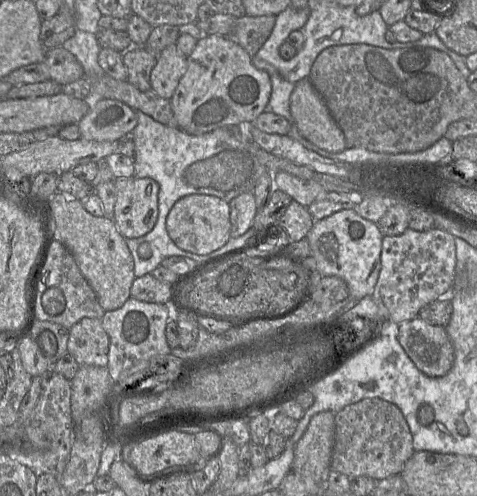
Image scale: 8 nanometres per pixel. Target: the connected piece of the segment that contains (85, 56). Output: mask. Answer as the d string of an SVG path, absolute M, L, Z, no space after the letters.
M76 30L61 47L77 58L88 82L106 75L98 63L100 46L94 34Z

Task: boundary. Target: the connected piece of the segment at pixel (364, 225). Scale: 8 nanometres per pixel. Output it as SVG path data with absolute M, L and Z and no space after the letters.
M343 209L315 221L306 236L310 246L310 256L315 268L324 276L343 279L350 297L361 300L372 296L381 270L383 235L376 223L361 217L354 209Z

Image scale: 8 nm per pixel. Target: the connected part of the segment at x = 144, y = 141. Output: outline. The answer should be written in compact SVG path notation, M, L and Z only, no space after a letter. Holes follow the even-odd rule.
M136 111L136 115L137 125L130 135L135 145L134 176L155 180L159 184L159 193L158 217L154 228L142 237L125 239L134 261L135 278L151 274L165 258L171 256L186 257L200 262L228 251L239 239L230 238L227 244L205 255L180 249L169 237L166 219L176 201L187 195L211 195L229 203L242 193L253 192L257 180L267 172L267 168L256 156L256 149L261 148L252 141L242 139L237 127L221 127L195 136L180 128L163 125L142 112ZM142 243L149 243L151 246L152 254L149 259L142 259L138 254L138 247Z

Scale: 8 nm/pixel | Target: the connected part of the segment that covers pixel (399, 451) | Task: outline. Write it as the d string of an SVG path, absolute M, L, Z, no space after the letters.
M364 398L335 413L335 435L331 470L349 478L369 476L382 480L403 470L414 454L413 437L402 411L380 398Z

